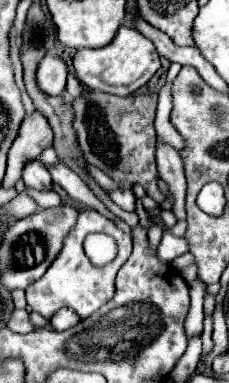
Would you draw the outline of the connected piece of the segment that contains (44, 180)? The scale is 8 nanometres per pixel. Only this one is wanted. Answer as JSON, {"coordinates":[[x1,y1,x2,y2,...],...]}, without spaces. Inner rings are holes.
{"coordinates":[[30,160,30,164,26,164,26,172,22,176,24,184,28,188,34,188,34,190,52,190,52,178,50,178,50,172,42,166,40,160]]}

